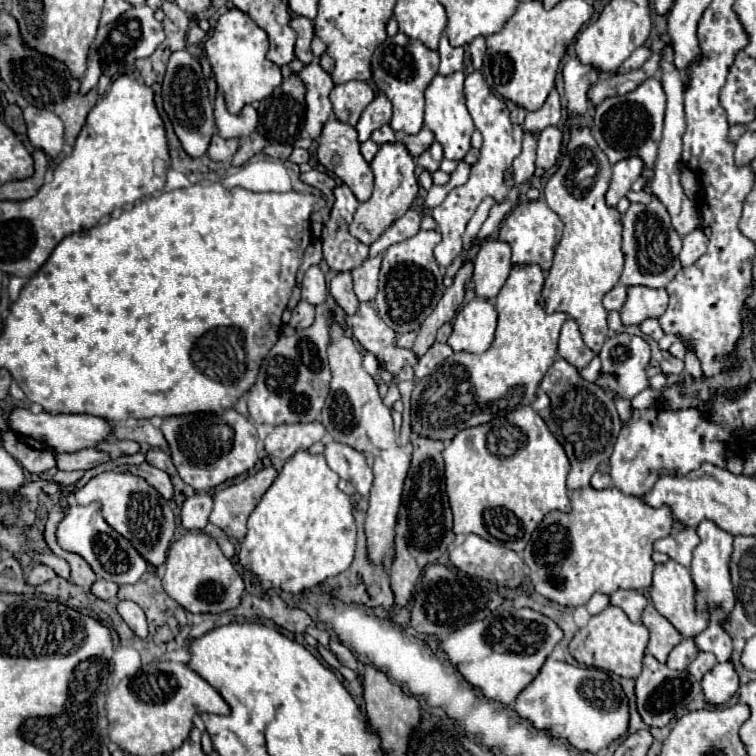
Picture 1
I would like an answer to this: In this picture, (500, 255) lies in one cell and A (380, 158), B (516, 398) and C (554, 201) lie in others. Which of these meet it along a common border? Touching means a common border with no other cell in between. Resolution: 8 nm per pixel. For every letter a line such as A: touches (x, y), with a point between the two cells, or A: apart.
A: apart
B: touches (504, 284)
C: apart

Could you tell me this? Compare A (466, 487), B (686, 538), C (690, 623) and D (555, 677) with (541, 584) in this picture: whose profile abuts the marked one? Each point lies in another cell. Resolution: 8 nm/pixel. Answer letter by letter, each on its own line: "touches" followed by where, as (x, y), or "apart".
A: touches (544, 518)
B: touches (661, 537)
C: touches (651, 577)
D: apart

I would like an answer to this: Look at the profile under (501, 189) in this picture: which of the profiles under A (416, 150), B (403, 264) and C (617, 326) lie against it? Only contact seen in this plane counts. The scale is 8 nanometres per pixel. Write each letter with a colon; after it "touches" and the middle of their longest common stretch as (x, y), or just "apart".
A: apart
B: touches (434, 248)
C: apart

